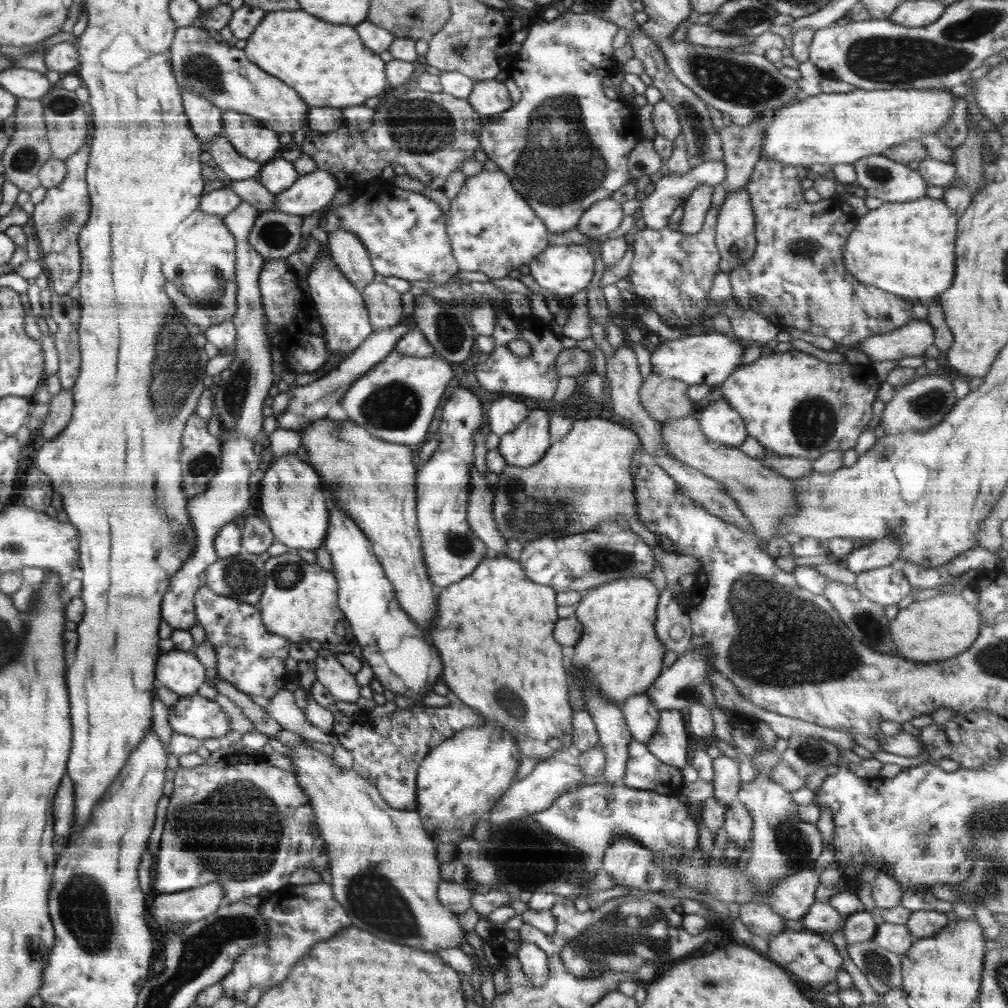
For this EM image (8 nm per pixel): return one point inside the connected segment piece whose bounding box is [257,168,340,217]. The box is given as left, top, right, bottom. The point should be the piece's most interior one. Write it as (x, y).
(311, 192)

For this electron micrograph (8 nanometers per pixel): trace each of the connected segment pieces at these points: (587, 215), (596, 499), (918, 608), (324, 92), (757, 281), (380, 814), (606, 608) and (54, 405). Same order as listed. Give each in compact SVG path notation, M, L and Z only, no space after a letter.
M607 198L595 202L580 216L576 229L587 238L598 239L620 226L624 218L622 206L616 200Z
M604 415L598 418L575 421L560 442L551 443L546 454L532 466L504 466L498 475L498 485L494 492L492 516L498 532L507 540L530 542L540 537L562 538L582 531L600 527L600 523L614 522L618 514L623 514L629 527L645 542L653 541L653 534L636 518L635 494L631 475L634 450L640 444L637 434L627 424L610 422Z
M960 592L944 593L930 599L914 601L900 609L890 621L888 634L901 657L923 663L940 662L970 648L982 626L975 602L968 603Z
M276 10L265 13L258 28L246 39L243 50L249 62L292 86L308 106L332 106L341 110L342 106L362 105L364 100L374 98L380 92L382 96L390 92L385 76L386 64L362 44L354 28L322 22L312 14L304 14L304 10Z
M759 158L756 162L745 188L754 210L757 245L752 258L744 267L728 271L732 286L730 299L734 299L736 305L743 310L762 314L772 321L779 331L793 326L799 331L824 335L836 344L857 350L858 342L864 342L866 338L878 334L889 334L913 321L913 306L917 302L886 293L871 285L864 285L847 274L843 266L842 251L848 235L856 227L857 217L844 212L837 199L806 202L802 180L809 175L809 171L802 166L782 166L780 162L772 162L766 158Z
M300 736L298 745L292 746L293 754L287 757L293 759L294 764L296 764L296 771L294 768L294 772L298 776L298 785L303 789L303 792L308 795L308 801L310 801L310 805L312 805L313 812L315 813L321 837L327 844L324 851L326 851L326 855L328 855L328 858L331 860L330 874L332 874L332 893L334 894L334 898L340 903L340 906L346 911L346 914L349 915L352 926L358 927L360 930L364 930L364 932L370 932L370 934L374 934L374 936L378 936L378 938L382 938L382 940L396 942L396 944L404 944L404 946L416 947L420 950L433 953L438 952L438 949L460 948L462 942L466 942L464 939L465 932L458 922L457 915L454 912L450 912L446 906L442 906L437 900L438 886L442 879L440 878L440 862L438 862L437 857L437 844L430 838L430 835L426 833L421 815L417 811L395 810L391 808L391 806L388 806L380 797L375 786L367 782L364 778L361 778L353 768L350 770L336 770L331 757L323 755L319 751L311 748L313 748L311 741Z
M634 576L634 578L618 578L618 580L614 580L614 582L608 582L608 584L596 586L596 588L592 588L592 590L584 592L582 600L580 600L576 605L575 617L578 619L578 622L582 624L583 633L582 637L580 637L580 641L573 646L574 655L570 662L570 668L574 666L574 670L578 670L578 673L582 678L588 678L588 680L590 680L590 684L596 688L596 692L598 692L602 698L606 698L606 700L614 702L618 707L624 704L630 696L636 696L636 694L646 692L646 689L662 672L662 659L664 658L664 653L667 652L667 650L666 646L664 646L664 644L658 640L658 636L656 636L656 609L658 608L659 600L660 592L658 592L658 589L649 578L644 578L644 576Z
M62 389L60 393L51 396L48 417L38 431L45 441L56 438L66 428L74 406L72 391L69 389Z

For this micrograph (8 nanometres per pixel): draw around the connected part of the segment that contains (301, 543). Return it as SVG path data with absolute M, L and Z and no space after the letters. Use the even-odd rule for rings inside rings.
M286 454L282 458L273 458L261 480L261 509L275 540L288 547L289 551L307 550L315 552L324 547L324 540L330 526L329 497L325 492L326 482L318 476L318 472L308 462L304 462L298 454Z

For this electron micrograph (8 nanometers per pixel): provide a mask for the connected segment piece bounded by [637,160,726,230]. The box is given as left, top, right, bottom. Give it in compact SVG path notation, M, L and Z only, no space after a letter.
M701 162L696 167L691 167L688 173L675 175L672 173L666 175L658 175L653 181L653 188L644 200L640 201L640 207L637 216L641 216L645 222L645 226L654 230L660 230L668 225L669 218L672 216L675 208L678 208L680 202L684 202L690 197L690 194L700 186L700 184L708 184L715 187L726 177L726 162Z

